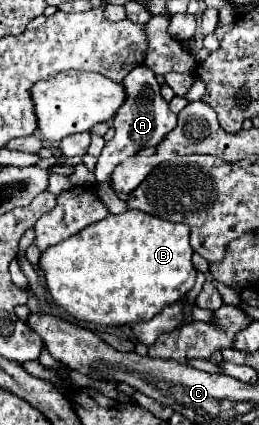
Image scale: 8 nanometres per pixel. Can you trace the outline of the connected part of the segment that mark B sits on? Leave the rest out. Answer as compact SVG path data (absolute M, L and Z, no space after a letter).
M143 211L107 215L75 237L49 247L41 255L41 269L53 303L77 321L93 325L131 325L147 321L163 307L179 301L195 283L189 227Z

